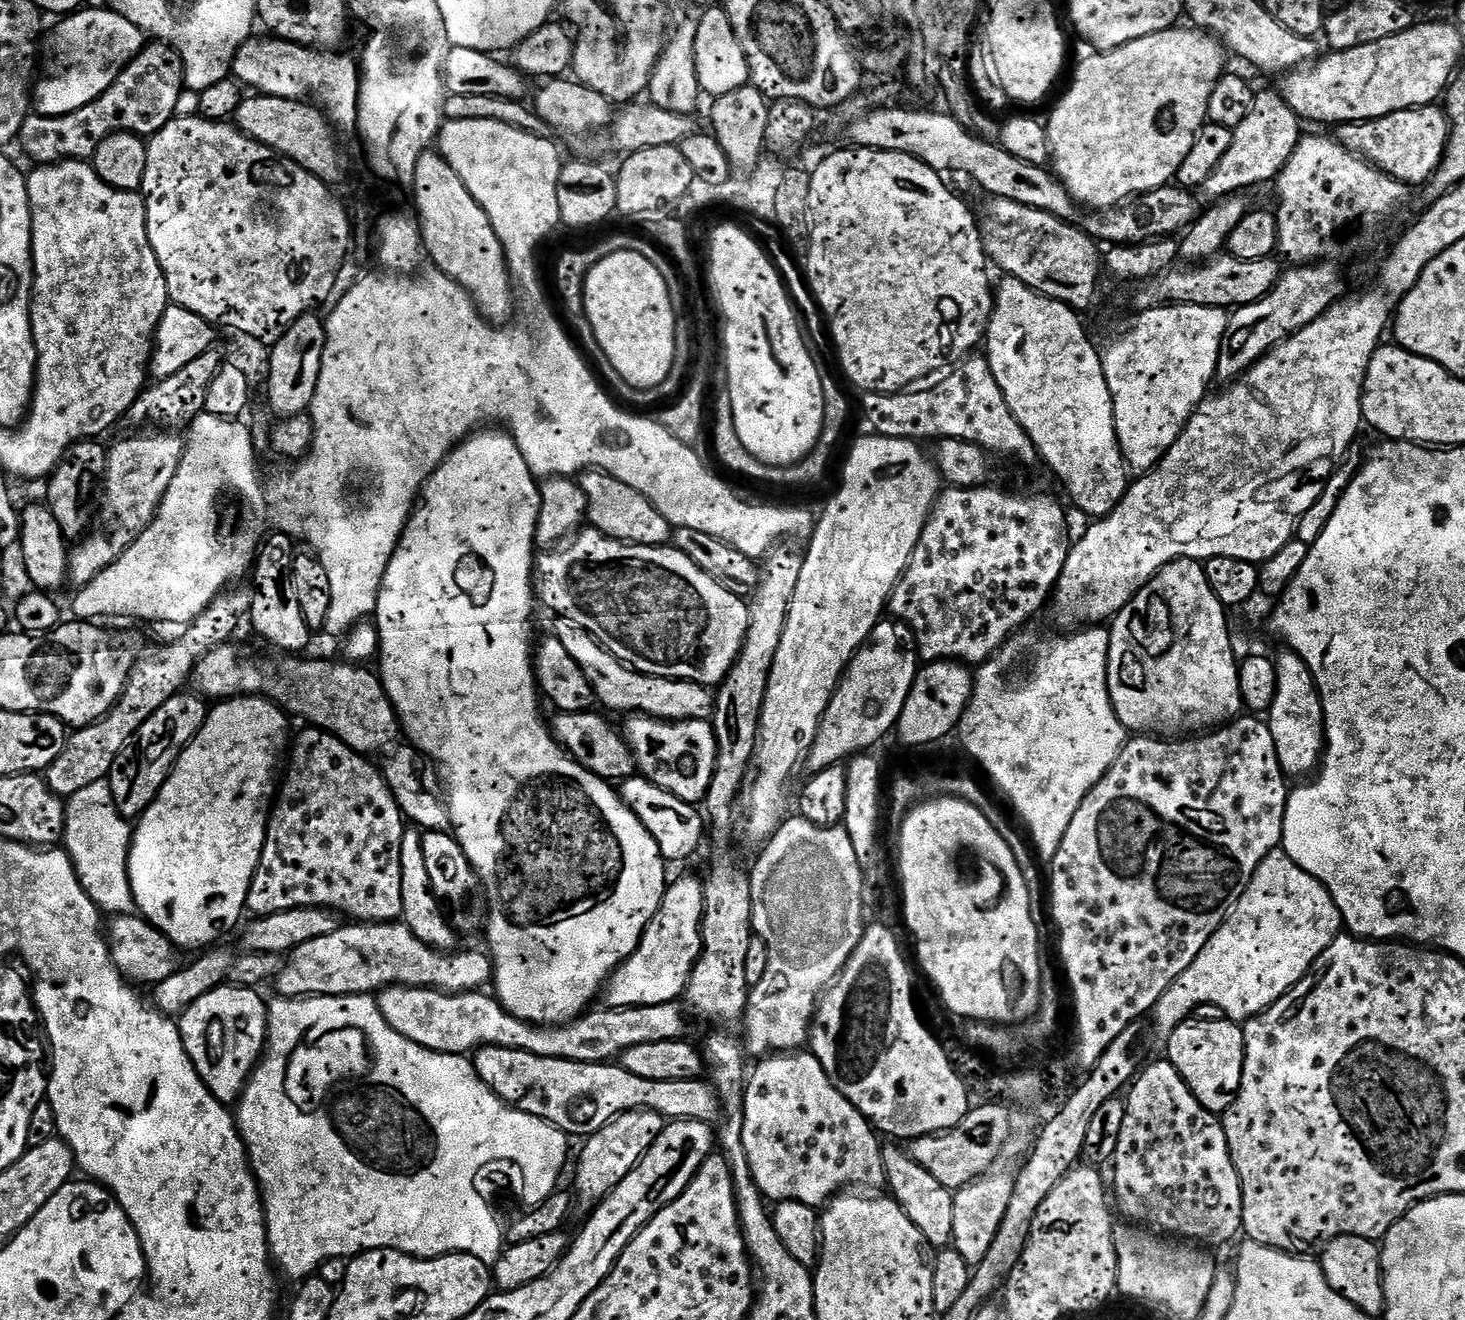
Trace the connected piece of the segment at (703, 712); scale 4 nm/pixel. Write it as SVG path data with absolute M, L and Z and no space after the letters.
M557 619L554 635L562 647L569 652L570 658L582 666L590 686L596 691L597 701L609 708L607 711L623 714L643 714L656 720L708 720L714 707L714 696L702 684L689 680L671 680L636 672L610 654L586 630L574 622Z

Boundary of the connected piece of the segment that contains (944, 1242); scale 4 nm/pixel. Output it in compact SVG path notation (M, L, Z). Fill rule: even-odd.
M888 1142L883 1145L884 1153L884 1183L892 1199L898 1202L898 1206L922 1230L924 1239L933 1249L947 1248L952 1243L954 1234L954 1192L953 1189L942 1186L938 1178L933 1178L923 1166L914 1162L911 1151L904 1152L899 1143Z

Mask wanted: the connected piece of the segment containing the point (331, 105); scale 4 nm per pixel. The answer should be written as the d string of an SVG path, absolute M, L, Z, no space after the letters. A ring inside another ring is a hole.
M248 39L233 60L231 75L241 85L249 84L252 90L266 96L303 101L311 98L337 129L355 129L361 77L357 61L336 56L340 54L332 50L313 50L289 40L267 39Z

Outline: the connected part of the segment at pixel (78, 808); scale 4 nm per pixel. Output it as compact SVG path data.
M107 780L91 783L78 794L67 797L66 826L62 847L94 903L103 913L132 914L137 911L132 882L128 877L128 855L132 849L133 825L114 806L114 794Z

